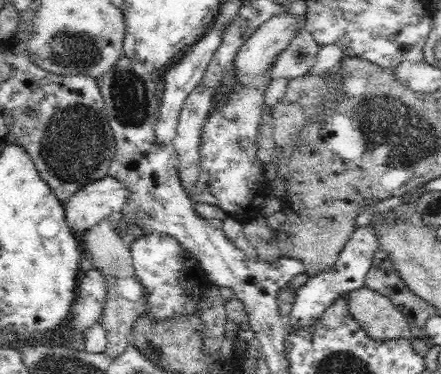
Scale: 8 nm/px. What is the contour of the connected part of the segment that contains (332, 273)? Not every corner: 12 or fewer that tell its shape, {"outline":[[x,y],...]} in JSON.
{"outline":[[357,227],[334,266],[296,290],[290,330],[312,325],[335,298],[361,288],[380,250]]}

